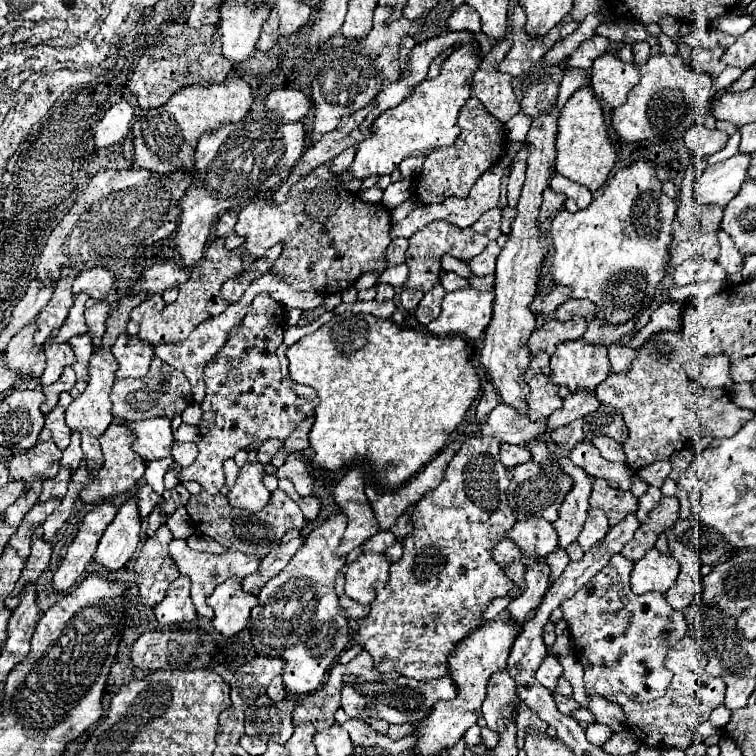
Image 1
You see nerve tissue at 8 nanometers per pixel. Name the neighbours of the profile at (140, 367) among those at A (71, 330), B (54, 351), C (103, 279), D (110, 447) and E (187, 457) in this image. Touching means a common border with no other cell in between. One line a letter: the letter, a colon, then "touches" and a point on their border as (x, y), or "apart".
A: apart
B: apart
C: apart
D: apart
E: apart

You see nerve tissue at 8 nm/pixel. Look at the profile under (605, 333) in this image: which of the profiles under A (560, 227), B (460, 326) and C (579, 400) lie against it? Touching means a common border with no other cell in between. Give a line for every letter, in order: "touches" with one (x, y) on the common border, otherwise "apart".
A: touches (614, 323)
B: apart
C: apart

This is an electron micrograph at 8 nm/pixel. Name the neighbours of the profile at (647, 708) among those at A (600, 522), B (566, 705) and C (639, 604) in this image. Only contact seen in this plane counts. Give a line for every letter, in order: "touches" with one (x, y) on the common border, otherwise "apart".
A: apart
B: apart
C: touches (668, 684)

